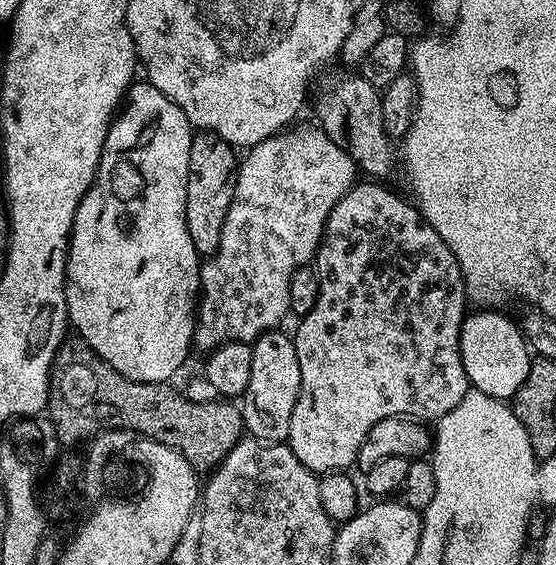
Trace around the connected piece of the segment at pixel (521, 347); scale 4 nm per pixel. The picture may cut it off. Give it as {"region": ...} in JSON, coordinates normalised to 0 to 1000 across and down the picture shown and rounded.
{"region":[[[856,549],[851,556],[836,558],[835,573],[827,579],[827,625],[831,627],[831,648],[842,664],[844,681],[854,692],[867,697],[881,697],[881,704],[896,704],[908,712],[919,710],[924,696],[935,688],[939,676],[946,676],[946,662],[953,662],[960,630],[950,607],[942,604],[942,593],[935,589],[935,575],[926,565],[905,559],[899,552],[871,552],[878,549]]]}

